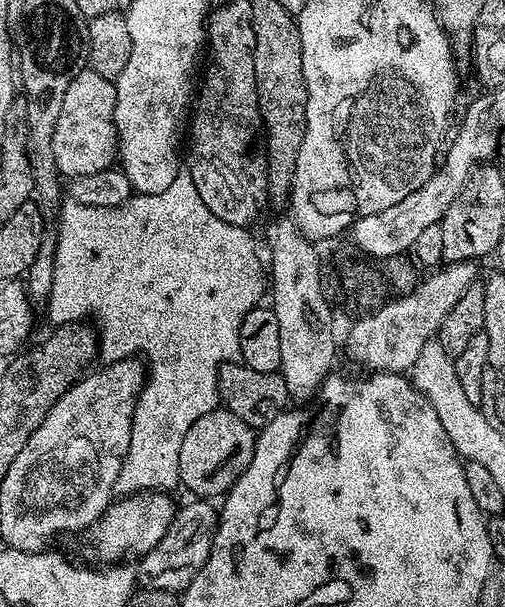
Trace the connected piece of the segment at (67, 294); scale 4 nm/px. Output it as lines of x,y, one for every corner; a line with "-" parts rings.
179,170
178,176
172,181
172,185
168,185
168,189
164,189
164,193
152,193
151,195
135,194
126,203
120,204
119,207
97,207
96,205
84,205
80,201
66,197
61,200
60,206
57,208
58,214
58,231
56,230
56,238
54,240
54,264
52,265
52,289
49,295
44,300
46,311
50,314
51,324
61,325
63,323
80,323
89,320
91,315
93,326
96,328
98,336
98,355
106,361
113,361
116,359
128,359
131,357
141,357
143,360
148,361
148,370
146,373
146,383
142,386
142,392
138,395
136,401
136,409
132,417
132,437
128,445
128,453
124,457
124,461
120,465
120,473
116,477
116,485
114,486
115,492
119,496
132,495
147,489
171,489
170,487
177,488
179,486
178,474
180,473
180,445
184,441
184,433
188,433
188,429
192,429
192,425
200,417
204,417
204,413
212,413
219,410
220,400
218,397
218,371
222,368
223,363
229,363
238,355
238,334
240,333
240,325
244,321
244,317
251,311
254,306
259,302
258,299
262,295
262,290
267,290
268,275
264,270
264,263
258,260
258,251
254,248
254,239
249,234
251,233
247,228
237,227
228,221
220,221
220,217
216,217
216,213
212,213
208,209
208,205
204,205
204,201
200,201
200,193
196,193
196,185
192,181
189,170

